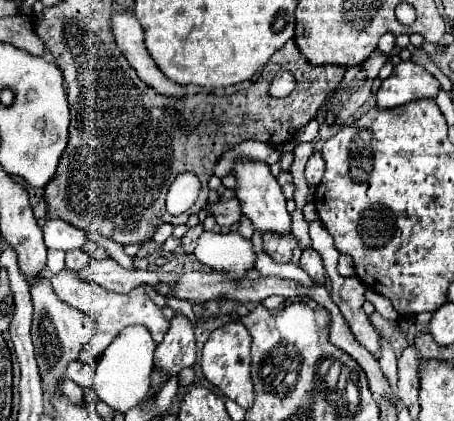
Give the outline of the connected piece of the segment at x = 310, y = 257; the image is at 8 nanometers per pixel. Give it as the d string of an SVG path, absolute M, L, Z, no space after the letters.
M305 249L303 255L301 255L301 261L299 261L299 267L319 285L325 285L325 269L323 269L323 261L319 257L319 253L315 253L313 249Z

